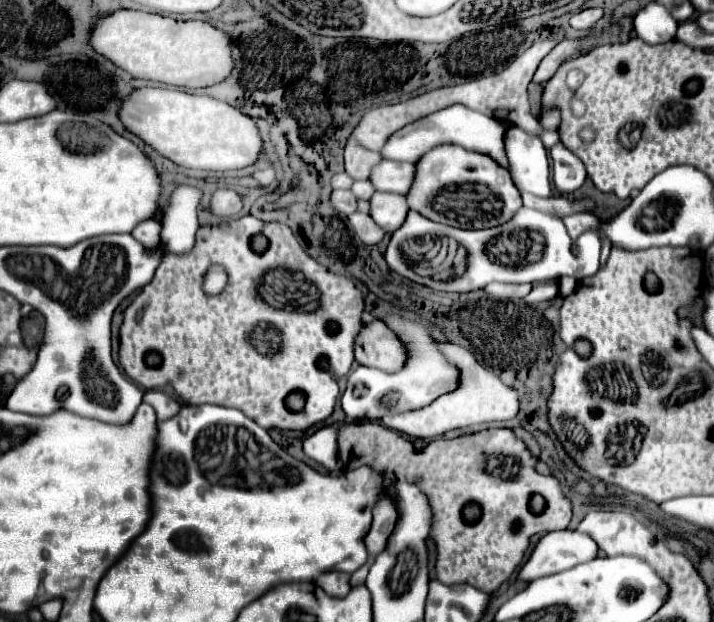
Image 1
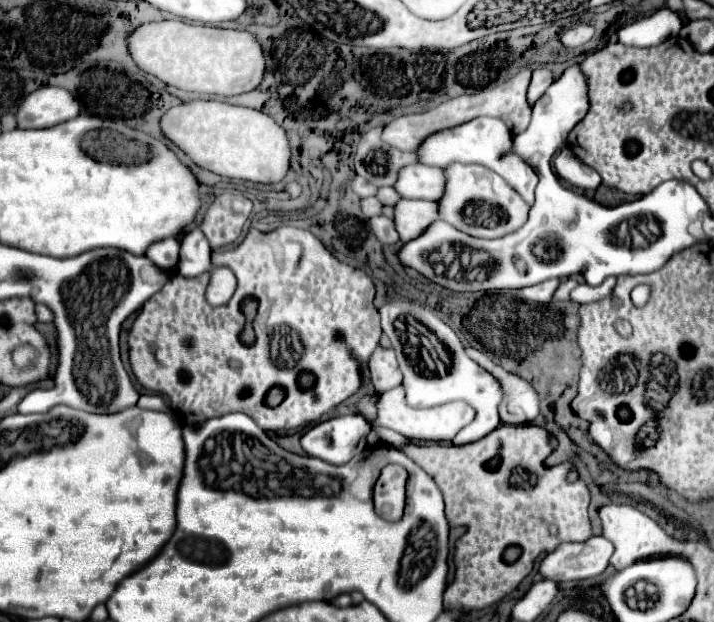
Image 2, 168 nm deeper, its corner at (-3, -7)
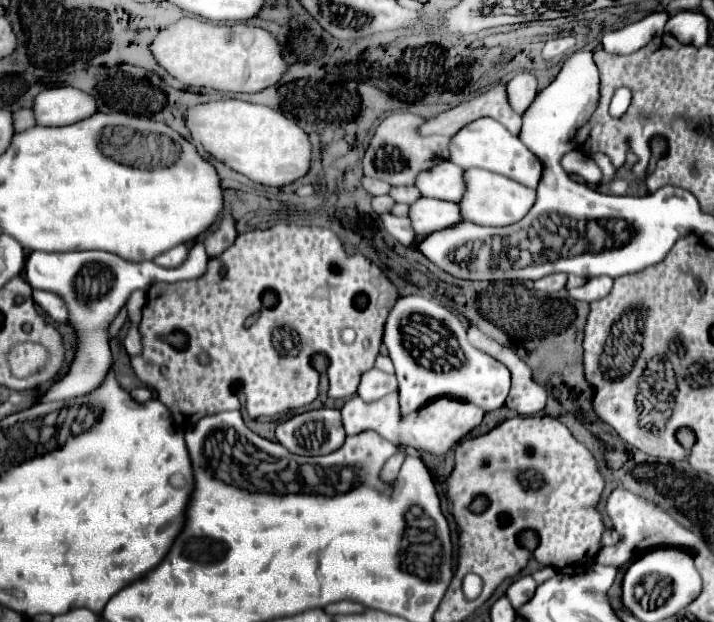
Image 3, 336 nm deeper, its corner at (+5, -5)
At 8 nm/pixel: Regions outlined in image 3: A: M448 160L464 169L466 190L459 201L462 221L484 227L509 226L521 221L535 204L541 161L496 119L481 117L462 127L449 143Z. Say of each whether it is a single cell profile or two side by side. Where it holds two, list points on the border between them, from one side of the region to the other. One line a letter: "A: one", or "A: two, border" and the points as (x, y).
A: two, border (464, 169), (471, 166), (483, 168), (513, 178), (524, 186), (535, 188)

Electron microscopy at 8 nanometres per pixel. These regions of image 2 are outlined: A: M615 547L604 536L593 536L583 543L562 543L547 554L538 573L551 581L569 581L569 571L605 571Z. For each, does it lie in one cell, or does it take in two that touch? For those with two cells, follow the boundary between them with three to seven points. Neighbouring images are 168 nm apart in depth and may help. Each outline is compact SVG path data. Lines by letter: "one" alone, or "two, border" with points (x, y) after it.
A: one

